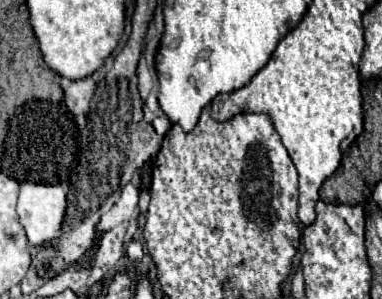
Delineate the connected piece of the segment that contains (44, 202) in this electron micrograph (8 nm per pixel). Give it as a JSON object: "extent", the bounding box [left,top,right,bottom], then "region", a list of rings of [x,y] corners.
{"extent":[17,184,65,244],"region":[[[21,184],[17,214],[31,244],[59,238],[65,206],[65,190],[59,184]]]}

